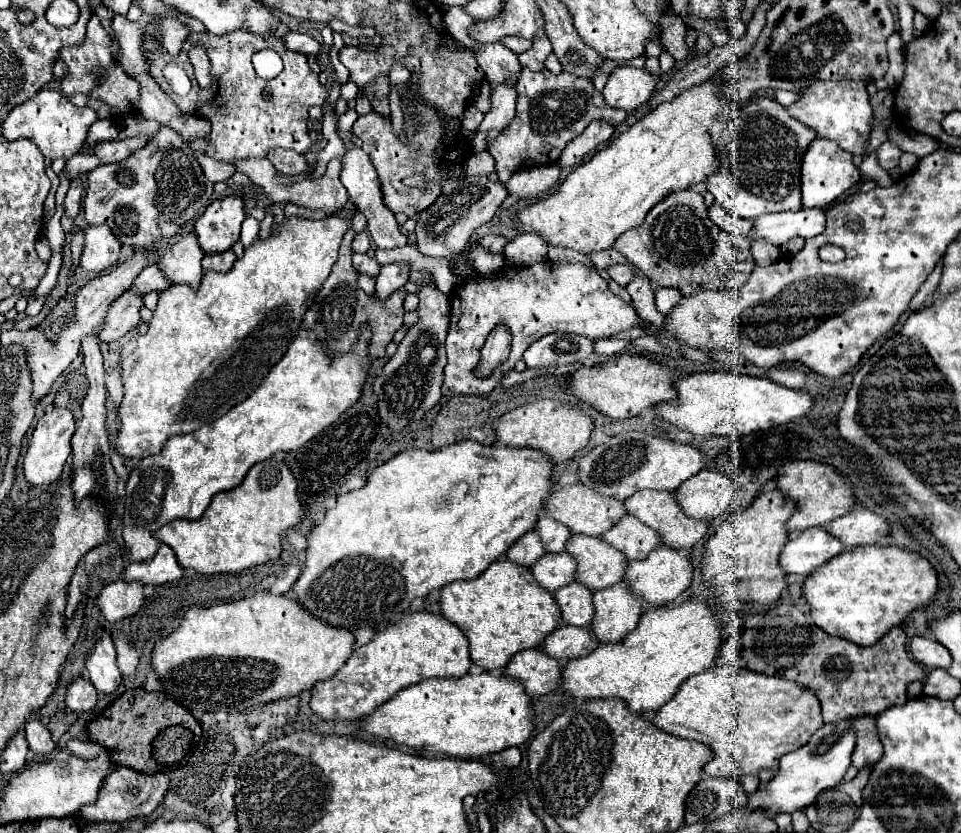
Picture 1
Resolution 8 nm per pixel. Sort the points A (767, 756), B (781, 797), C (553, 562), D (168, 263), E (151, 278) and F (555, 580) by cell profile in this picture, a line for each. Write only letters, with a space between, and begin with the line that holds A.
A
B
C F
D
E

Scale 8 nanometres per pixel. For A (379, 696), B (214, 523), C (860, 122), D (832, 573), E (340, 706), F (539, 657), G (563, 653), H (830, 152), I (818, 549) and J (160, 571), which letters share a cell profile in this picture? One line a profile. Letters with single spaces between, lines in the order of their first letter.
A E
B
C
D
F
G
H
I
J

